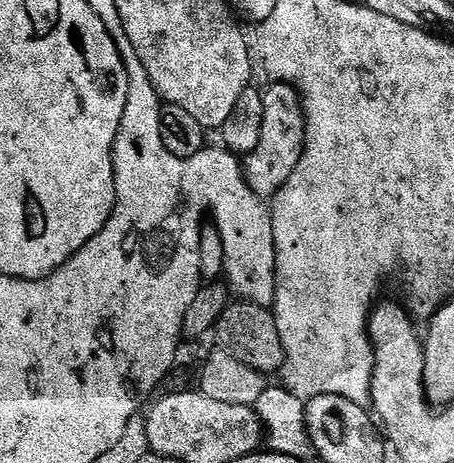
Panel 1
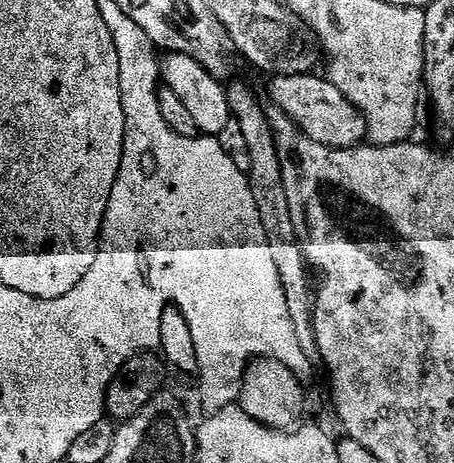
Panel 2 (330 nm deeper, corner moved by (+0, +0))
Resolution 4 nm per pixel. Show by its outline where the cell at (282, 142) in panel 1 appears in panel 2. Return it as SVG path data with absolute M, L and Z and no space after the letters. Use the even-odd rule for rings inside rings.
M290 74L289 76L273 76L271 103L282 109L297 126L314 142L327 148L355 148L365 143L368 127L364 116L323 75L320 74Z

